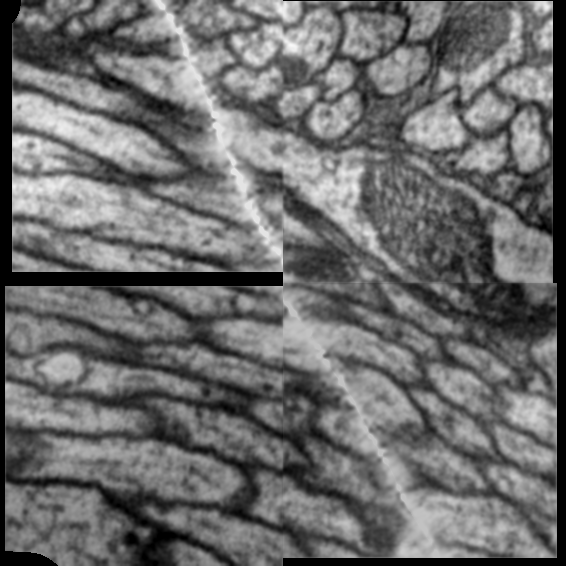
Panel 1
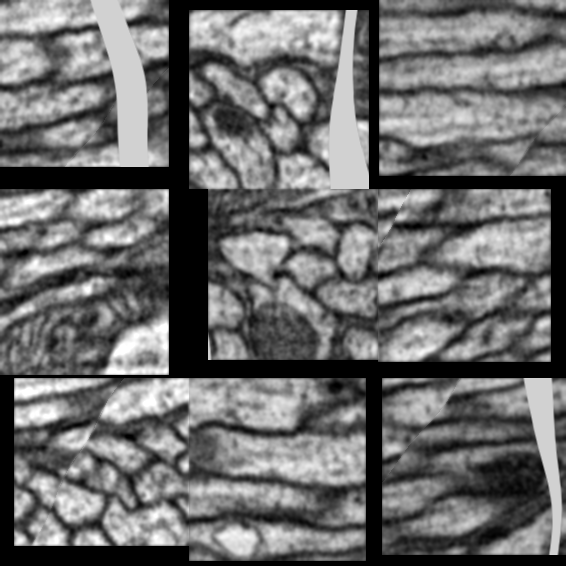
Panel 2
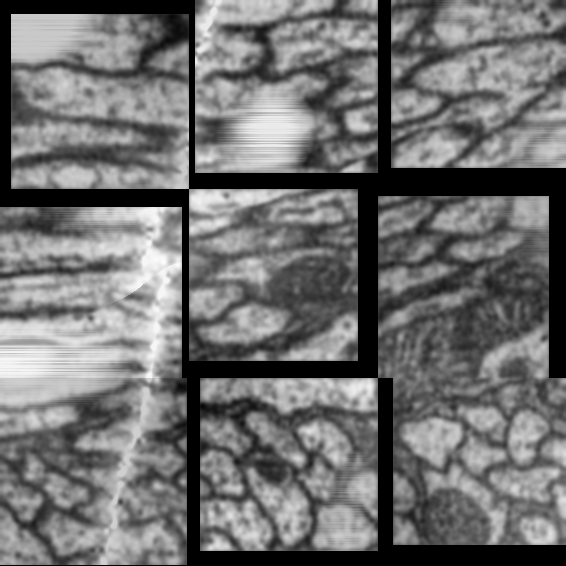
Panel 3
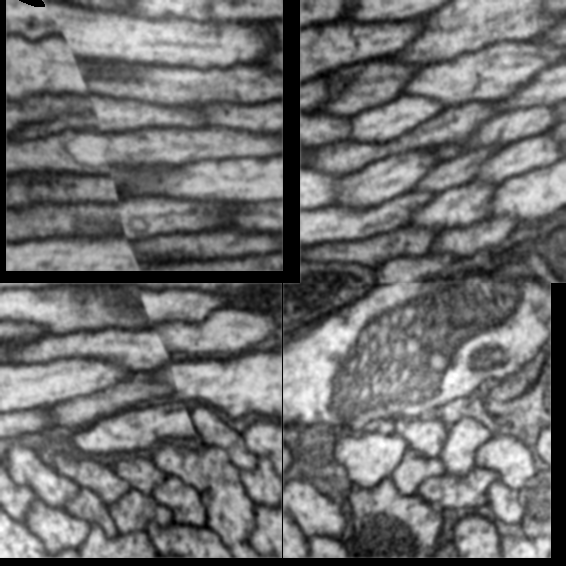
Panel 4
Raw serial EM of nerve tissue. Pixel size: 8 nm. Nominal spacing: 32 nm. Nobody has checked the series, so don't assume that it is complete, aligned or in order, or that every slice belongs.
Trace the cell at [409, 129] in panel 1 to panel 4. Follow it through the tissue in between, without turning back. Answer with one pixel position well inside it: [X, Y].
[372, 459]

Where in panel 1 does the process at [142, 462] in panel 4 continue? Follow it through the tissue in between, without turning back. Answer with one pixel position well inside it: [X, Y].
[212, 56]

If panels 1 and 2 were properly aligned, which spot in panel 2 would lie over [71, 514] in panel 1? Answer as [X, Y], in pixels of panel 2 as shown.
[273, 402]

